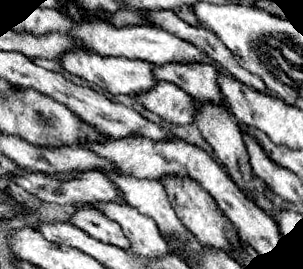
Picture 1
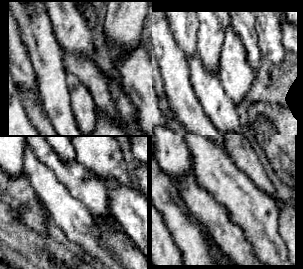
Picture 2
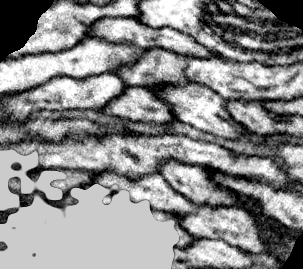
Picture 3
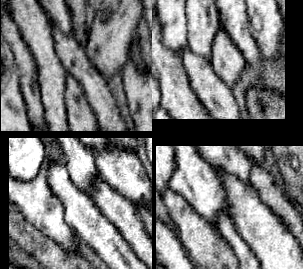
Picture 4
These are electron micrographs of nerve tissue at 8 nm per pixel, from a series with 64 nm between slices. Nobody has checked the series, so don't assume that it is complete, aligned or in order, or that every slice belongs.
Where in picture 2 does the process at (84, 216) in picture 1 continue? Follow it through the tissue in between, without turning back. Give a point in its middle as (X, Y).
(236, 76)

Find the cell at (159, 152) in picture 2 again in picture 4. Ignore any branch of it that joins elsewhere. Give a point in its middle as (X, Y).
(193, 178)

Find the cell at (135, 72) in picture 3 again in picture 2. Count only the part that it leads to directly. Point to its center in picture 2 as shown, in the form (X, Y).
(83, 105)

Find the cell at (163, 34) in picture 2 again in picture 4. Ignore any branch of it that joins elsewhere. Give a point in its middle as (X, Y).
(182, 102)

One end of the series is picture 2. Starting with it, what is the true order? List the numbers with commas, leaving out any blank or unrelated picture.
2, 4, 1, 3

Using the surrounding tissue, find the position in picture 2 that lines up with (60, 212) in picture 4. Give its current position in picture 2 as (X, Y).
(47, 211)

